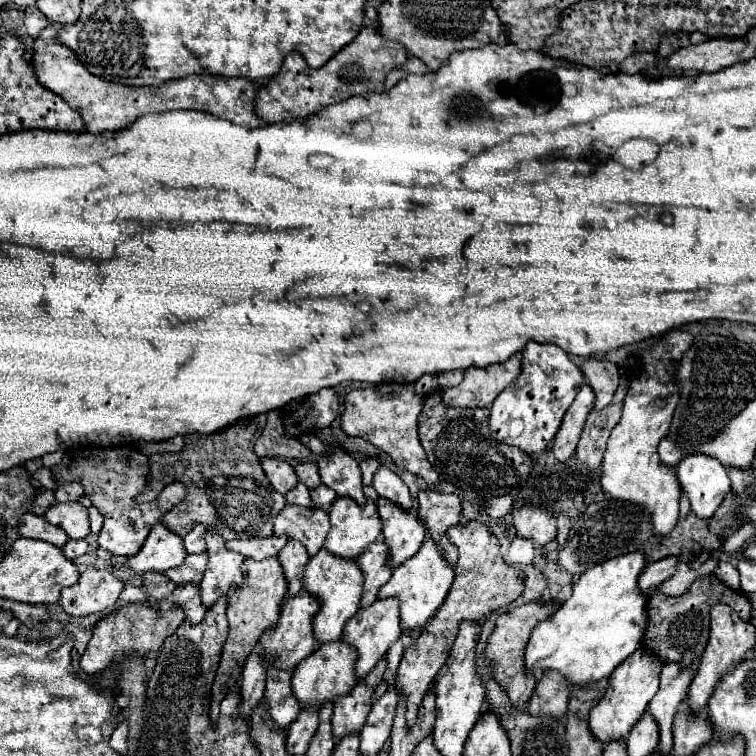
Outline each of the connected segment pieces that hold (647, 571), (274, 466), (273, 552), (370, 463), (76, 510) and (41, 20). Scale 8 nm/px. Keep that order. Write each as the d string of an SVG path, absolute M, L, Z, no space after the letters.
M669 556L657 562L651 562L643 568L643 572L639 574L639 590L647 590L647 588L655 588L659 586L663 580L667 580L669 576L675 574L675 566L677 566L679 558L677 556Z
M261 458L261 466L263 466L271 486L279 492L293 490L299 482L297 474L295 474L295 468L281 458Z
M249 538L249 540L231 540L225 542L225 546L229 546L229 550L243 554L245 558L253 558L253 560L265 560L271 556L277 556L279 550L287 544L287 538Z
M363 460L359 466L361 466L361 472L363 472L363 484L371 486L373 476L375 476L375 472L379 468L379 462L377 460Z
M55 502L47 508L45 518L61 526L71 540L83 540L89 536L89 514L79 502Z
M27 6L25 8L25 28L29 32L29 36L37 38L39 32L47 26L47 18L39 12L37 6Z

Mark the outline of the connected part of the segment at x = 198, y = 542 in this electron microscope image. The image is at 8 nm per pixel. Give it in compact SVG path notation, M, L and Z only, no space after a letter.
M199 524L199 526L195 526L195 528L183 538L187 554L201 554L201 552L205 552L205 540L203 540L203 536L205 536L205 526Z

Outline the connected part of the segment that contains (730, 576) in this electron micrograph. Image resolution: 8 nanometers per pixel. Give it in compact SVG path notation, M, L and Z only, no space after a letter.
M719 560L717 568L715 568L715 574L717 574L717 578L719 578L723 584L727 584L727 586L733 588L733 590L739 590L739 572L737 572L737 568L735 568L731 562Z

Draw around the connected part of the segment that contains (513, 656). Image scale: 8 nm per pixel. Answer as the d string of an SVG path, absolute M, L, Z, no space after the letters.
M529 602L529 604L523 604L503 616L497 618L497 626L495 626L495 632L491 634L487 646L485 646L485 660L491 662L491 674L493 674L493 680L507 692L511 704L517 708L517 710L523 710L527 704L529 704L529 698L535 690L535 676L525 672L523 668L523 654L525 654L525 646L529 642L529 636L533 632L533 628L537 626L537 622L543 622L545 618L549 618L557 608L547 604L543 606L541 602Z

